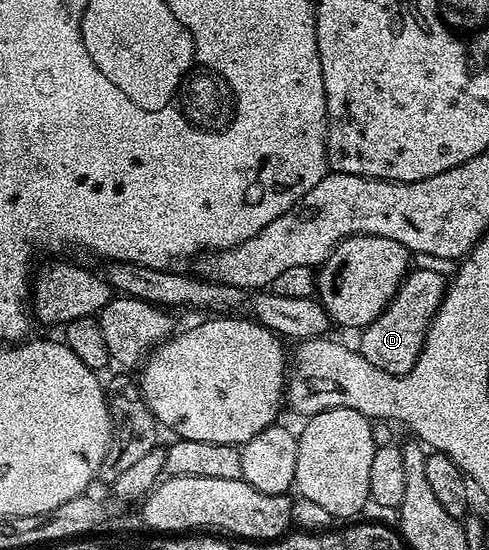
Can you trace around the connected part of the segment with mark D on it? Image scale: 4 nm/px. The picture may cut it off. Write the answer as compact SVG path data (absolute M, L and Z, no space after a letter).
M413 268L390 299L384 313L359 334L358 352L366 359L366 363L374 363L374 367L384 369L395 377L411 371L418 363L430 323L449 287L446 278L437 272Z

